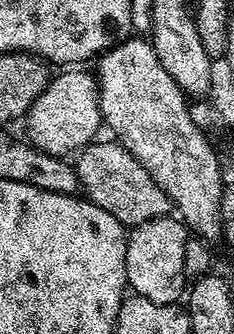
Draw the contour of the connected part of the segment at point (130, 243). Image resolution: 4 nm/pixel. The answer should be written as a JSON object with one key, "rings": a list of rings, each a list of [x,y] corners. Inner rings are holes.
{"rings":[[[178,216],[149,217],[128,232],[125,271],[130,292],[153,303],[174,305],[184,296],[185,245],[189,230]]]}

